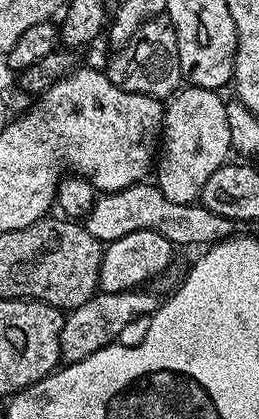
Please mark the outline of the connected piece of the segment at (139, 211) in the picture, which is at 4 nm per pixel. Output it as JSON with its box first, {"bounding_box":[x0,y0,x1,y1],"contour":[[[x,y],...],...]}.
{"bounding_box":[85,184,236,247],"contour":[[[147,184],[130,185],[116,193],[96,196],[95,206],[85,218],[89,235],[106,243],[121,239],[121,235],[129,235],[129,231],[157,231],[157,235],[165,235],[165,239],[169,239],[176,247],[210,247],[219,241],[227,240],[236,232],[236,222],[229,220],[225,215],[209,211],[202,203],[173,203],[173,199],[165,199],[158,184]]]}

